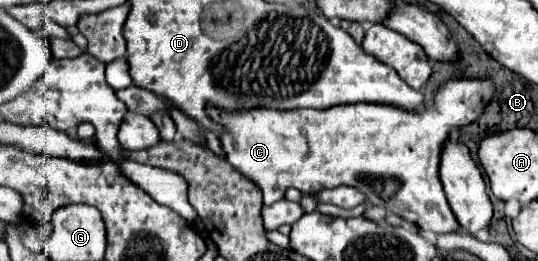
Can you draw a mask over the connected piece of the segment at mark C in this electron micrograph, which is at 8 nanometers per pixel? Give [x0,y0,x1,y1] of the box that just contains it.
[209,77,495,233]

